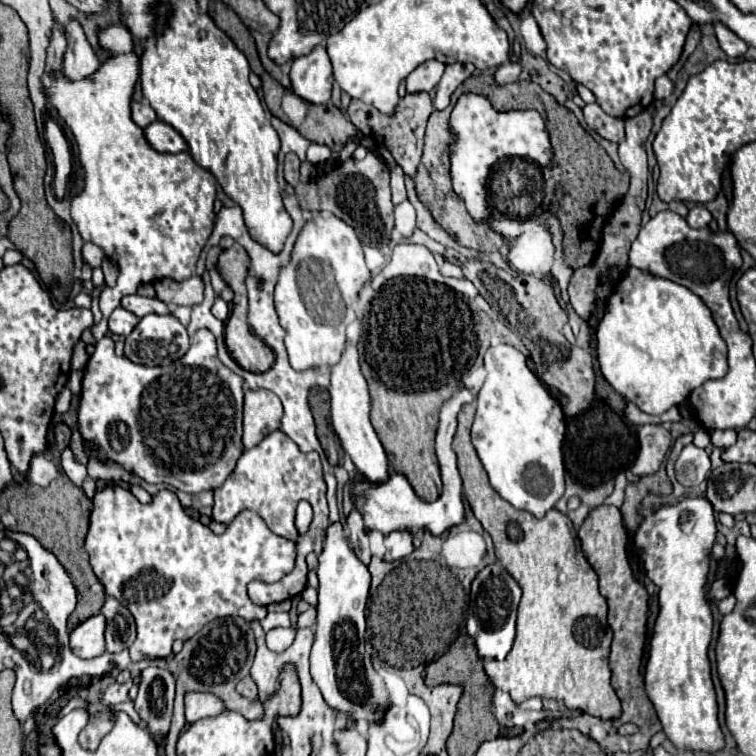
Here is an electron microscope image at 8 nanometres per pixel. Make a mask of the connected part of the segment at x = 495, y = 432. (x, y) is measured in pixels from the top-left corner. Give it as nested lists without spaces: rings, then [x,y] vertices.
[[[511,345],[489,347],[485,353],[485,371],[487,379],[475,401],[477,413],[471,427],[473,447],[483,469],[487,471],[491,487],[515,509],[529,511],[531,515],[541,519],[565,493],[565,465],[561,451],[565,437],[563,407],[527,367],[527,357]]]

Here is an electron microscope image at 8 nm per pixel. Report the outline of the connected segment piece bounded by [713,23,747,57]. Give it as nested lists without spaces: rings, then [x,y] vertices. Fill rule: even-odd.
[[[715,23],[713,27],[715,27],[715,35],[717,35],[721,49],[729,57],[741,57],[747,51],[747,43],[743,39],[739,39],[737,35],[733,35],[733,31],[729,31],[723,23]]]

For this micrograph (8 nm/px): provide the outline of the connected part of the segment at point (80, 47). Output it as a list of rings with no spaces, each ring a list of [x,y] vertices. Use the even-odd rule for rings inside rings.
[[[71,19],[71,23],[67,25],[67,51],[63,57],[63,73],[67,73],[69,79],[81,79],[81,77],[97,71],[97,67],[99,67],[99,59],[97,59],[93,47],[87,45],[87,37],[85,37],[79,21]]]

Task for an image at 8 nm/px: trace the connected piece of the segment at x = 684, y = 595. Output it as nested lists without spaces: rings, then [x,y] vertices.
[[[685,497],[645,517],[633,539],[647,577],[659,589],[659,615],[649,639],[645,689],[655,705],[665,735],[677,749],[717,751],[723,747],[707,657],[713,617],[705,585],[715,535],[717,527],[711,503],[703,497]]]

